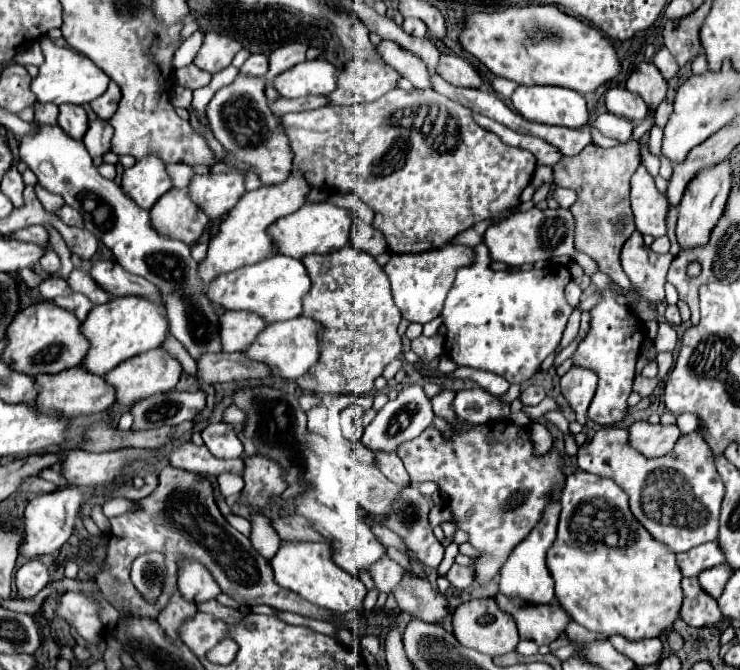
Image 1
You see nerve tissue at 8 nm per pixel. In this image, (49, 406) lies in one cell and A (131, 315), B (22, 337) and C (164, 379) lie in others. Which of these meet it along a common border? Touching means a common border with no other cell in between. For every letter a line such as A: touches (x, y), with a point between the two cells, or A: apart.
A: touches (92, 372)
B: touches (60, 371)
C: touches (112, 386)

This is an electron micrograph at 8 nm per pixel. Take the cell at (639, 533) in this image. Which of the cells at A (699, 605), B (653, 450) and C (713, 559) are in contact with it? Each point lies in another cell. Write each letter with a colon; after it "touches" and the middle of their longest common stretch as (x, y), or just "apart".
A: touches (682, 597)
B: apart
C: touches (680, 570)

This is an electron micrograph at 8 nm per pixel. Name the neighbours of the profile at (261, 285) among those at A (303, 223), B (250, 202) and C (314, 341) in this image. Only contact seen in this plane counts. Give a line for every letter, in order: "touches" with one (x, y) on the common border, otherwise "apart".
A: touches (289, 256)
B: touches (244, 265)
C: touches (286, 320)

